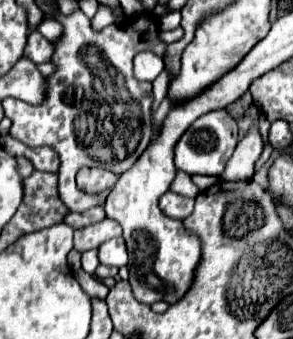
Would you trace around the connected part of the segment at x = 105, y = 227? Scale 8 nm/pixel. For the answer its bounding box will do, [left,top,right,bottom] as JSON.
[74,218,122,252]

